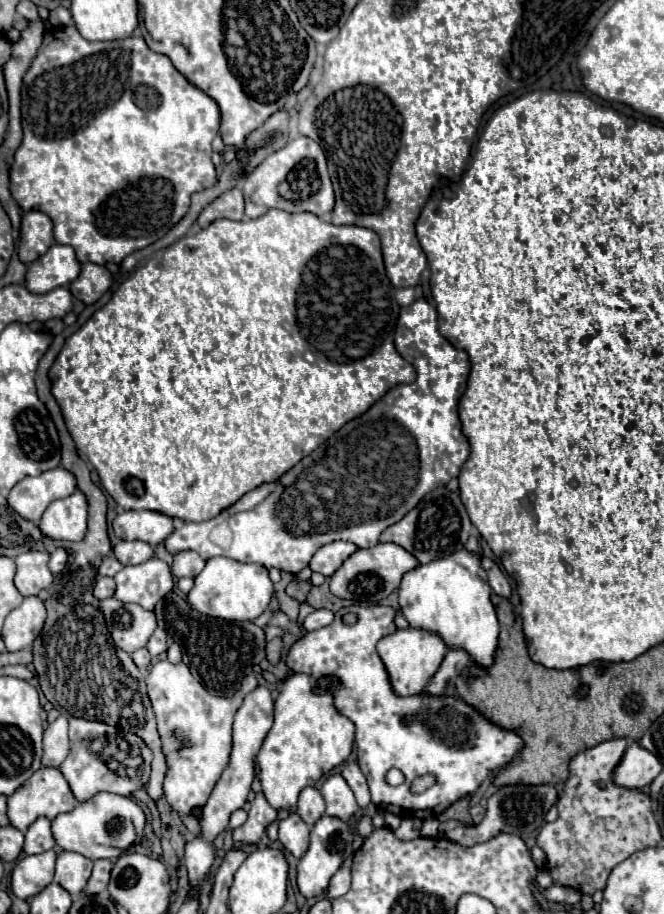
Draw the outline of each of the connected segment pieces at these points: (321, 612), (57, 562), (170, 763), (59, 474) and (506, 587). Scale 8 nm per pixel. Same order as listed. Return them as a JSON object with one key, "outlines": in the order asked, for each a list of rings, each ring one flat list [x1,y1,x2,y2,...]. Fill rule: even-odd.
{"outlines":[[[317,609,317,611,313,611,311,615,305,617,303,627,305,627,305,631,315,631,315,629,321,629,321,627,329,625,333,621,333,617,335,615,329,609]],[[59,547,49,559,49,569,51,569,53,575,57,575,59,571,63,571,65,565,67,565,67,551,63,547]],[[157,661,145,683,167,757,167,773,163,783,165,799,177,813,187,815,193,807,203,807,207,803,219,775,227,767,233,715,243,697,257,687,257,679,247,675,233,697,215,697,209,695,201,683,197,683,185,663,171,665,169,661]],[[57,467,37,477,21,479,9,493,7,501,19,515,37,523,45,509,55,501,77,491,77,479,71,471]],[[483,559,481,565,483,565,483,569,487,571,487,579,489,579,491,589,493,589,497,595,501,595,501,597,509,597,509,595,511,595,511,585,509,585,507,577,503,575,503,571,499,569,499,565,493,563,491,559]]]}

